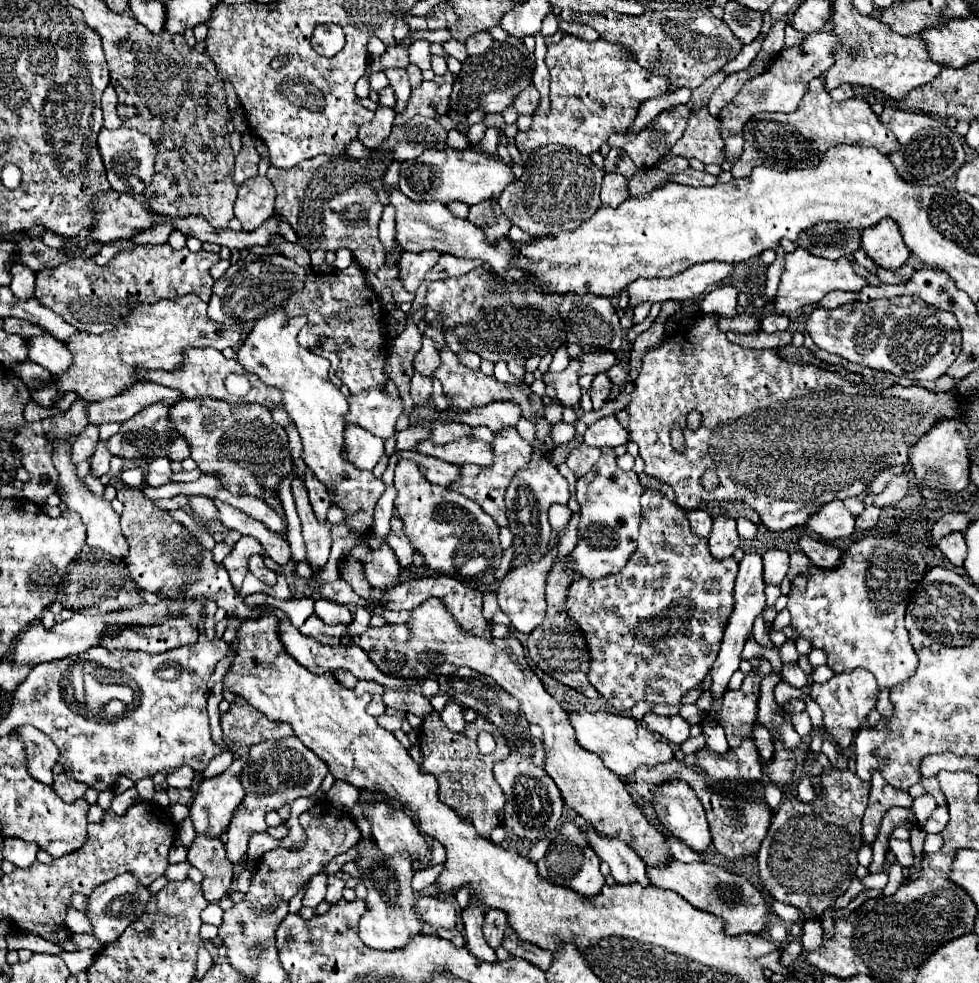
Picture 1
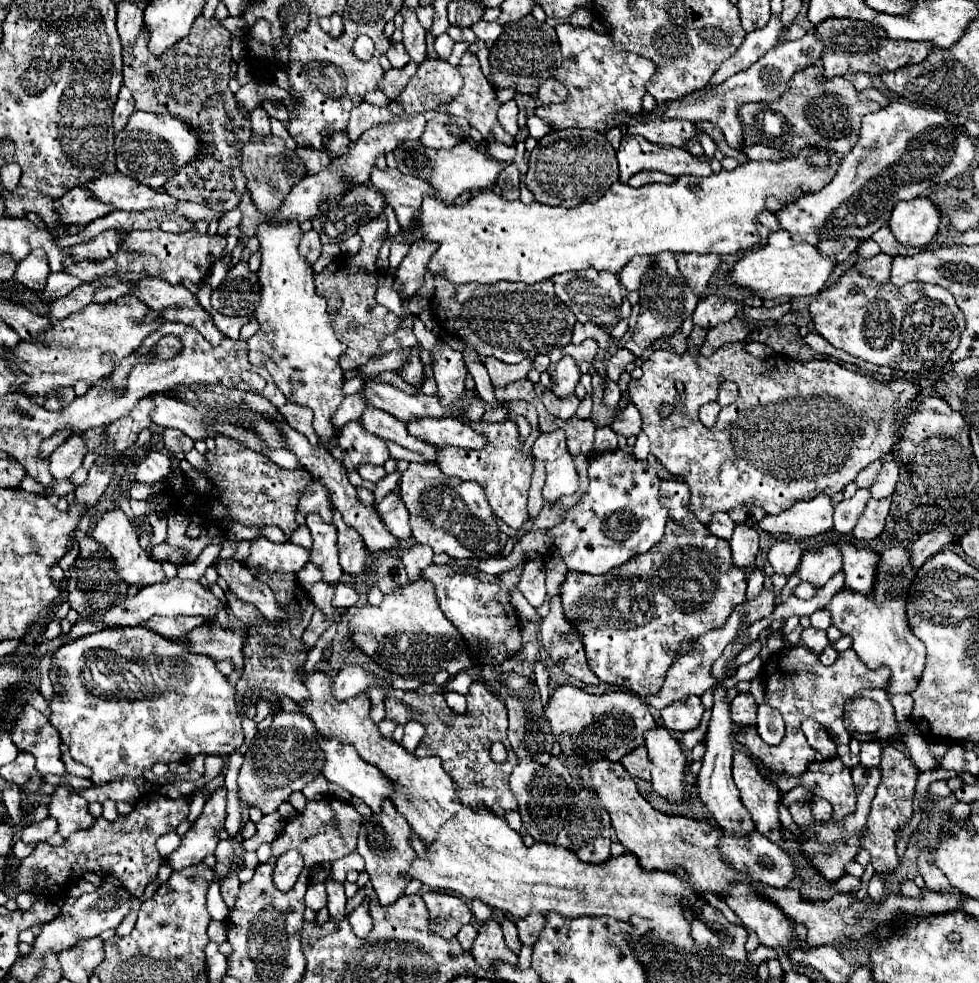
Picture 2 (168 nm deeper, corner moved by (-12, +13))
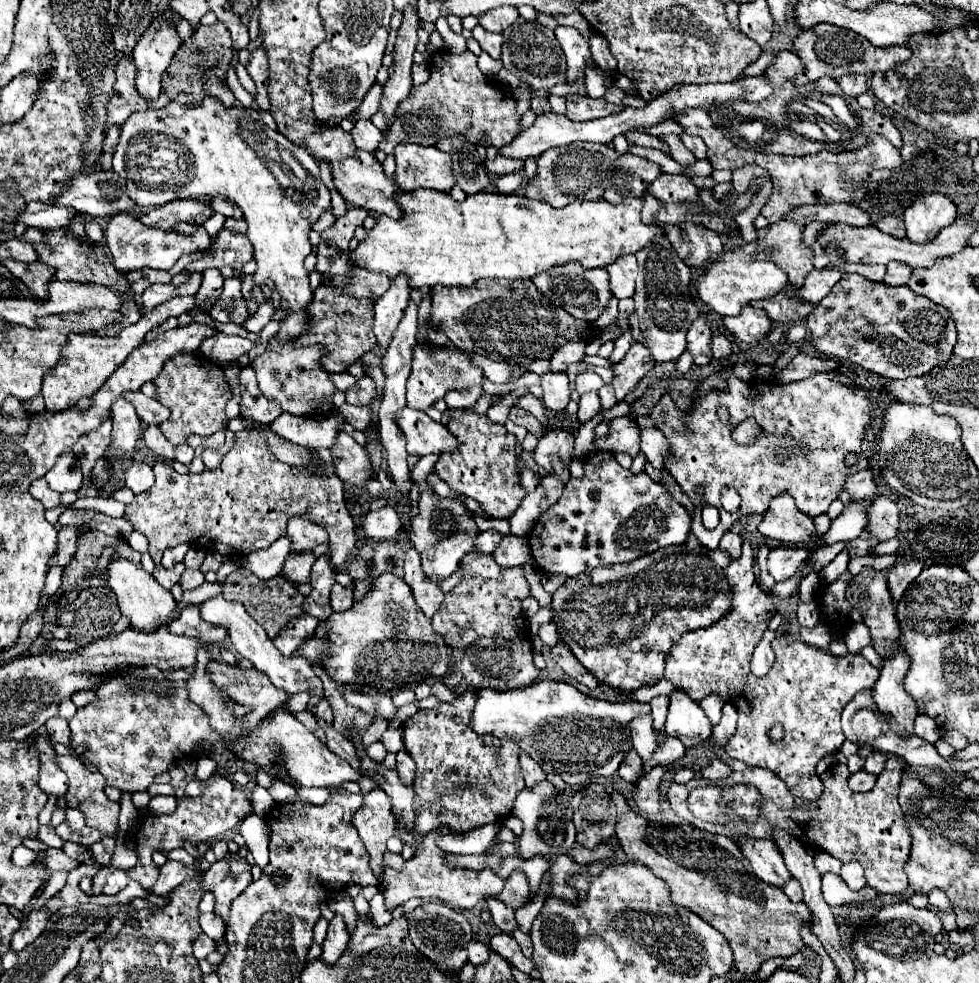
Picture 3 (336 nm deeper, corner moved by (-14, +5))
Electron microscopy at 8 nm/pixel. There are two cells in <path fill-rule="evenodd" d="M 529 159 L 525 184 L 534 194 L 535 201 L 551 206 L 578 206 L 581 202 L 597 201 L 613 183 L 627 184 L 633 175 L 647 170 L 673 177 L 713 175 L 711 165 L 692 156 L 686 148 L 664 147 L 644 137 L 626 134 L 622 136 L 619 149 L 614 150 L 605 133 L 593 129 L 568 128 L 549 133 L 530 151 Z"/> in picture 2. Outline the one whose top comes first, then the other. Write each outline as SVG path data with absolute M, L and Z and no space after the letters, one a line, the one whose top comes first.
M568 128L556 130L542 137L530 151L529 168L525 184L534 194L534 200L551 206L578 206L581 202L597 201L601 194L608 191L613 183L619 182L617 150L608 142L605 133L593 129Z
M626 134L622 136L621 144L617 149L617 163L619 167L619 182L627 184L636 173L647 170L661 171L673 177L680 177L681 175L693 175L698 178L709 177L713 175L711 165L706 162L701 162L697 156L692 156L686 148L664 147L651 143L644 137Z

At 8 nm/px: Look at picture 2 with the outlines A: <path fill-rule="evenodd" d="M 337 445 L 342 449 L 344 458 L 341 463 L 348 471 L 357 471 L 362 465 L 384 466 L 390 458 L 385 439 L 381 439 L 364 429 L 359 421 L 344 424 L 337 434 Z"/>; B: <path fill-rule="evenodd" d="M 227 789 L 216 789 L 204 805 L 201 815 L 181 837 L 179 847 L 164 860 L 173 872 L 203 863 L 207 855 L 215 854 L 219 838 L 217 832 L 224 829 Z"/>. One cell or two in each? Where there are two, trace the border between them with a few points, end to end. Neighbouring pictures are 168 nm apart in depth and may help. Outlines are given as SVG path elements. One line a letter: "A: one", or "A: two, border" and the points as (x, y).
A: one
B: one

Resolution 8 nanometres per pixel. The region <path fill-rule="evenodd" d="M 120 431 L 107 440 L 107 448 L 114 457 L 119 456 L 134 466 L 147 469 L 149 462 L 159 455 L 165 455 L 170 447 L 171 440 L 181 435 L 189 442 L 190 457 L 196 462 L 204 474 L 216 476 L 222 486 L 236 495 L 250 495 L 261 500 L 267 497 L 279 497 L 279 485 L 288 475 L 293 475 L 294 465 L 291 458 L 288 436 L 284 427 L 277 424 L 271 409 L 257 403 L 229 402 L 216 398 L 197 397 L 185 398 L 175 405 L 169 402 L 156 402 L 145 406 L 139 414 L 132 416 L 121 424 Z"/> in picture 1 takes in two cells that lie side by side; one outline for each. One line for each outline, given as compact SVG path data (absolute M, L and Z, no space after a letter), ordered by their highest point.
M185 398L172 405L170 419L176 435L189 442L190 457L204 474L216 476L222 486L236 495L250 495L261 500L267 497L279 497L279 485L288 475L293 475L294 465L291 458L288 436L284 427L277 424L271 409L257 403L229 402L216 398Z
M156 402L145 406L139 414L132 416L128 421L123 422L120 431L107 440L107 448L111 450L114 457L119 456L134 466L143 470L147 469L149 462L159 455L165 455L170 447L171 440L176 433L173 430L173 423L170 419L172 405L169 402Z

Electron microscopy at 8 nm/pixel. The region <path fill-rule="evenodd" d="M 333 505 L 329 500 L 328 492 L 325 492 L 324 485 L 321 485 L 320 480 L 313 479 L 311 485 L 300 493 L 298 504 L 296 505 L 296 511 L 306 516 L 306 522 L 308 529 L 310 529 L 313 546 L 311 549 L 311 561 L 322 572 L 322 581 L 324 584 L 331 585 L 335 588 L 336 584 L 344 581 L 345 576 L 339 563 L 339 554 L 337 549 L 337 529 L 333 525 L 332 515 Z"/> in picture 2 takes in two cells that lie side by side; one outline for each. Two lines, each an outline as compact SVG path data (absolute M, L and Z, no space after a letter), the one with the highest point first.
M313 479L311 485L300 493L296 511L305 516L311 516L311 513L317 513L326 524L333 524L332 515L333 505L329 500L328 492L325 492L324 485L321 485L320 480Z
M317 513L306 516L305 524L310 529L313 542L311 561L324 575L323 583L335 588L345 579L339 563L336 526L324 523Z

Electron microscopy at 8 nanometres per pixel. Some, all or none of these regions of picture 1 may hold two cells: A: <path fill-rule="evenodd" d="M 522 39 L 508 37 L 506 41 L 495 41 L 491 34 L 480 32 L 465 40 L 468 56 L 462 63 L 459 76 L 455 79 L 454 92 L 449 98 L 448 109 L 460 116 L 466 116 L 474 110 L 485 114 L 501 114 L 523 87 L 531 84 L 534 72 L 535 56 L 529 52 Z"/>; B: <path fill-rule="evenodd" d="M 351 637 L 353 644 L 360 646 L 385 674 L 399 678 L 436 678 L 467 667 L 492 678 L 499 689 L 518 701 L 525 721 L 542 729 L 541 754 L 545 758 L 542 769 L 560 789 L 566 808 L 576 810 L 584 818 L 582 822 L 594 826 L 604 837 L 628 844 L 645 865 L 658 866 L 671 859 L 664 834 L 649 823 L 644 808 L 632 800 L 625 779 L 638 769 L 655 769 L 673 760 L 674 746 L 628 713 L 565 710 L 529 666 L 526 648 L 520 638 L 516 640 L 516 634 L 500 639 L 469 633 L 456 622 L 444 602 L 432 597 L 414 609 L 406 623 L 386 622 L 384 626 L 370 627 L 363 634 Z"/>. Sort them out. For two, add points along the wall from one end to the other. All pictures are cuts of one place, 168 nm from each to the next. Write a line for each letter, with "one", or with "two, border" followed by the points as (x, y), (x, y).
A: two, border (494, 40), (486, 51), (469, 55)
B: two, border (569, 711), (569, 720), (578, 742), (586, 749), (595, 753), (609, 769), (624, 779)

